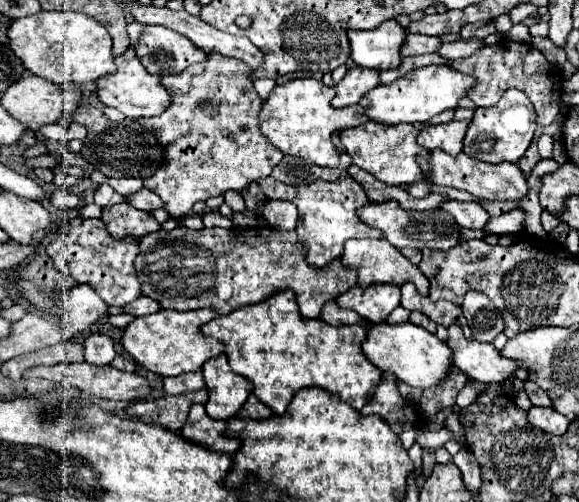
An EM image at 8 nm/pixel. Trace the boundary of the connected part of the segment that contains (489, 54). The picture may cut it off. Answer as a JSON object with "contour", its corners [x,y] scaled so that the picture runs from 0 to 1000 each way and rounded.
{"contour":[[[862,80],[851,92],[834,92],[831,100],[813,108],[810,116],[786,120],[779,131],[824,155],[824,171],[817,171],[817,179],[810,183],[810,195],[820,203],[820,211],[834,211],[834,215],[851,211],[851,207],[858,207],[858,199],[869,191],[869,183],[876,175],[896,175],[914,191],[914,199],[927,223],[931,251],[948,251],[955,243],[955,235],[965,227],[969,147],[917,88],[896,88],[886,80]]]}

